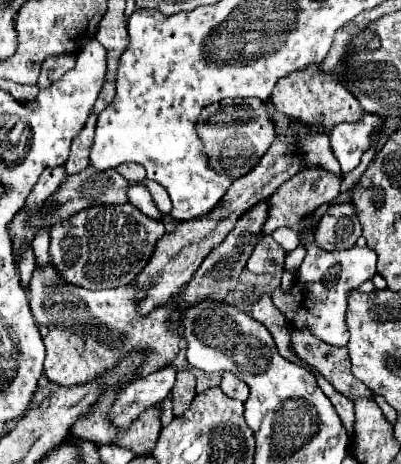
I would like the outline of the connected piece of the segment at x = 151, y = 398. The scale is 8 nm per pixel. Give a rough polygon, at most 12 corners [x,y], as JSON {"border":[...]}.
{"border":[[163,367],[123,387],[107,413],[119,431],[161,403],[175,383]]}

